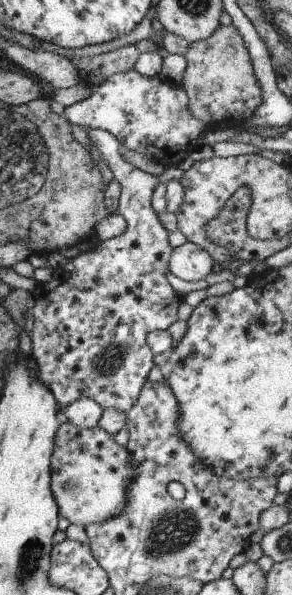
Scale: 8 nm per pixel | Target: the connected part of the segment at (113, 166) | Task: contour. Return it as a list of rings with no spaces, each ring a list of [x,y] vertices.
[[[90,129],[87,130],[90,140],[96,145],[98,152],[100,152],[100,158],[107,162],[110,172],[114,179],[118,181],[120,185],[120,194],[118,197],[118,206],[116,208],[116,214],[119,214],[126,221],[126,228],[122,234],[117,237],[105,240],[104,242],[96,242],[93,247],[94,250],[84,250],[84,252],[78,253],[75,258],[68,259],[66,264],[57,267],[51,272],[51,279],[45,284],[38,284],[36,288],[31,290],[31,295],[34,299],[34,304],[31,306],[30,312],[34,317],[33,327],[30,334],[31,342],[31,354],[34,362],[37,364],[37,379],[44,384],[46,388],[54,395],[57,404],[57,412],[60,414],[61,408],[67,406],[68,403],[75,401],[77,398],[86,397],[93,400],[100,406],[101,409],[113,408],[114,410],[120,411],[121,413],[128,412],[129,408],[132,408],[134,401],[138,398],[139,392],[141,391],[146,376],[152,365],[154,364],[154,354],[150,350],[150,347],[146,344],[146,335],[150,331],[163,331],[167,329],[174,321],[177,320],[176,309],[178,308],[178,298],[175,296],[173,288],[168,285],[166,276],[164,273],[169,270],[168,261],[171,250],[173,247],[168,241],[169,233],[160,224],[157,214],[150,206],[150,196],[154,192],[154,188],[159,183],[157,177],[146,173],[129,163],[126,163],[120,157],[120,144],[117,140],[106,131],[102,129]]]

